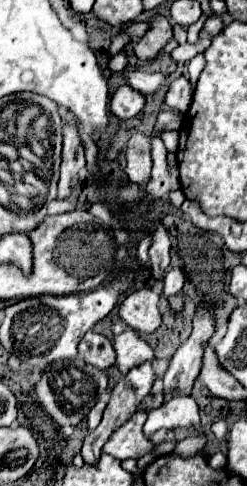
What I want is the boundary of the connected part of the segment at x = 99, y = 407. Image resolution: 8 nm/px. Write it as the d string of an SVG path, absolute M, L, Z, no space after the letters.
M98 400L98 404L94 404L94 408L88 412L88 430L94 430L102 418L102 410L104 410L106 402Z

